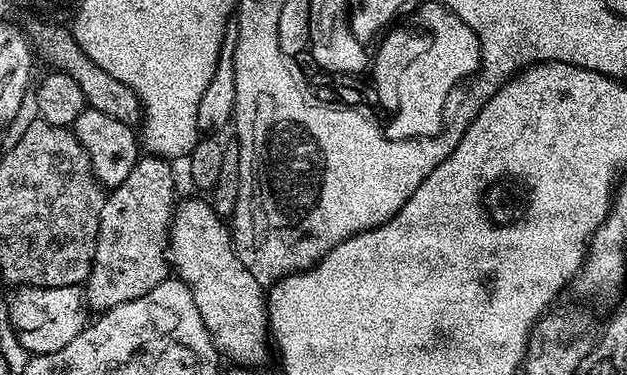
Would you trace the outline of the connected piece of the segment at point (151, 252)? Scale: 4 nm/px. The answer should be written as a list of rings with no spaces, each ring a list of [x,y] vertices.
[[[153,156],[139,157],[138,162],[128,172],[124,184],[113,187],[104,200],[104,208],[100,208],[100,224],[98,235],[94,240],[94,263],[84,283],[86,304],[91,311],[105,312],[124,304],[128,300],[136,300],[156,284],[160,284],[168,276],[168,247],[170,245],[170,220],[174,217],[174,174],[170,171],[171,163],[165,158]]]

